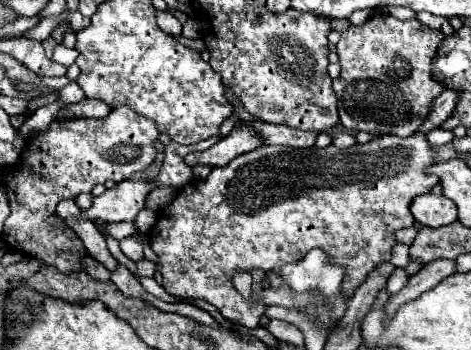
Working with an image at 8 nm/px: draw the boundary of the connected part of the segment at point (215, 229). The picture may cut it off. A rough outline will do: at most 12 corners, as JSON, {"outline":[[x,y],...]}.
{"outline":[[422,132],[260,146],[148,240],[170,296],[258,328],[312,248],[352,298],[438,178]]}

